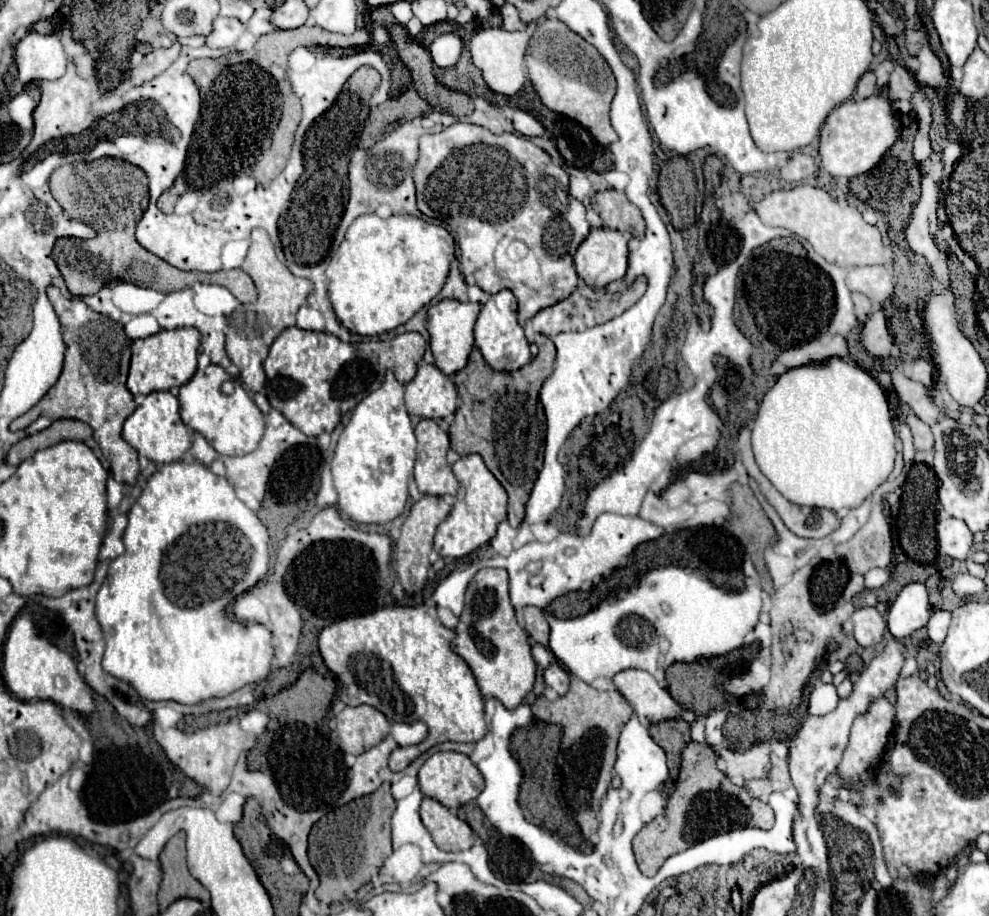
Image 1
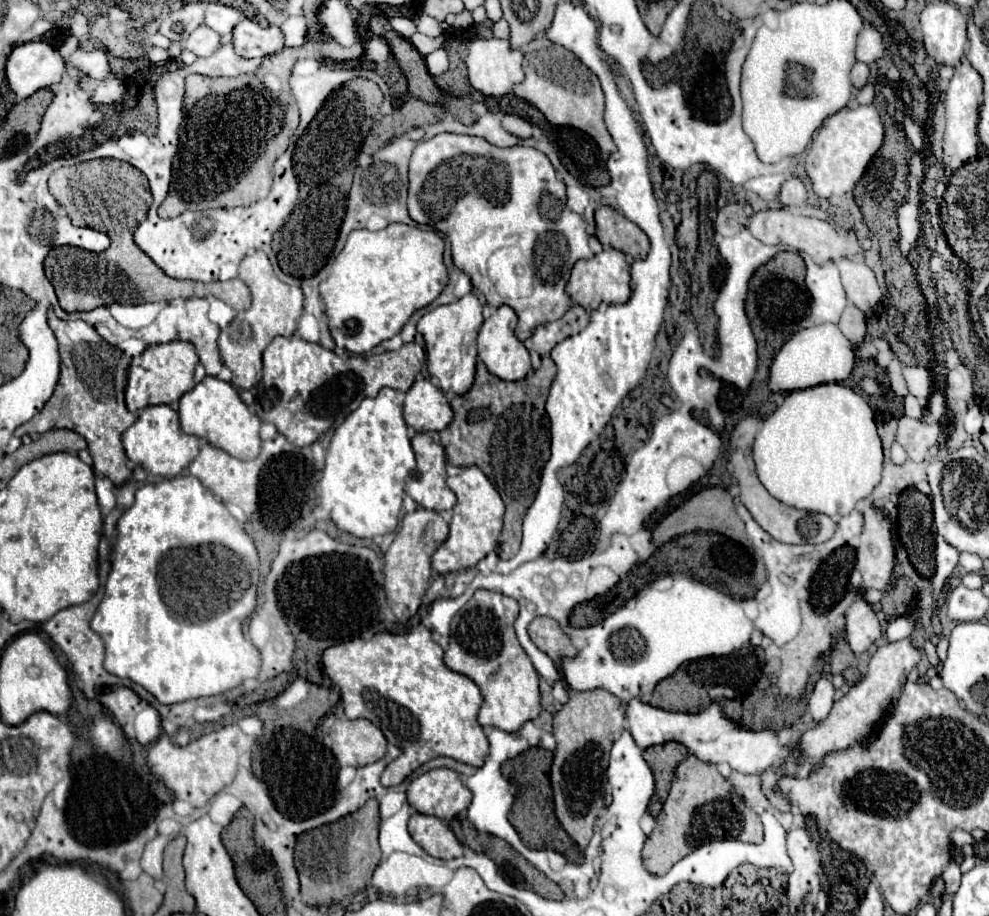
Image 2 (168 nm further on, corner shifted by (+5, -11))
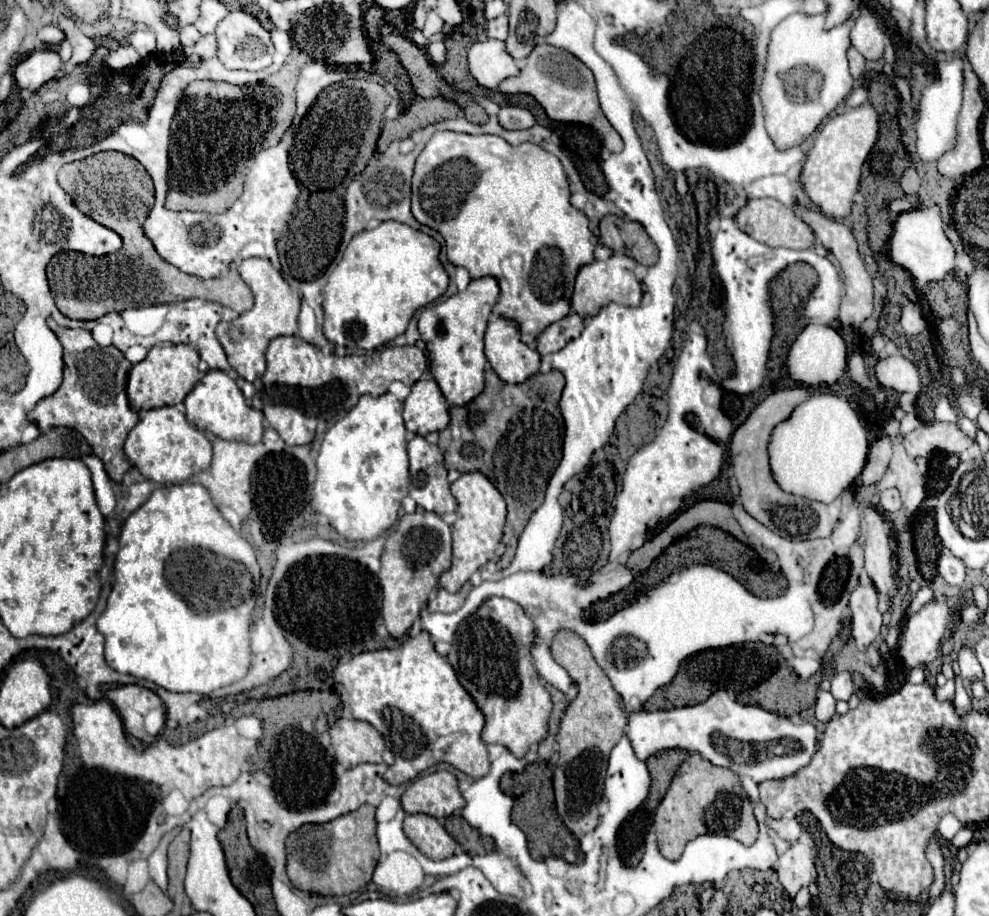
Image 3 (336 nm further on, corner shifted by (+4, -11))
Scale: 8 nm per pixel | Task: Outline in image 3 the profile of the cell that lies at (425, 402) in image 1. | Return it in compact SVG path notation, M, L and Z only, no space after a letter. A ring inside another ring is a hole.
M416 381L404 401L404 423L410 433L428 435L448 427L450 415L446 399L436 381Z

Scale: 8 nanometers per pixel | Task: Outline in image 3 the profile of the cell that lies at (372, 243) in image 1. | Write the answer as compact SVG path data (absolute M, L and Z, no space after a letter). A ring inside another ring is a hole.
M382 221L376 229L358 233L324 287L326 339L342 347L376 349L402 335L420 307L446 293L448 275L438 253L438 241L398 221Z

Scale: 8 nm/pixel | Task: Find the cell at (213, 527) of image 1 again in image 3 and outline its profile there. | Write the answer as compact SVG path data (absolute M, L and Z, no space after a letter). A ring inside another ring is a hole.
M182 483L182 485L164 485L160 489L156 489L150 499L138 509L134 511L120 533L120 551L116 555L116 563L114 563L114 575L116 575L116 583L112 587L112 593L108 597L108 605L106 611L100 615L98 619L98 629L100 633L106 637L106 661L108 665L118 671L118 673L128 673L134 675L138 679L148 679L168 691L174 693L200 693L200 695L208 695L214 689L232 685L236 681L240 681L250 667L250 659L252 659L252 651L250 651L250 615L254 609L254 579L258 573L258 563L256 563L256 555L252 545L240 537L240 533L236 533L232 529L232 525L220 515L220 511L214 507L210 493L200 485L200 483Z

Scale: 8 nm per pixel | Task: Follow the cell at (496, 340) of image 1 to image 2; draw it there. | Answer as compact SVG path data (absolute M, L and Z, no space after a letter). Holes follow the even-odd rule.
M501 305L483 321L479 337L477 337L479 359L485 363L489 373L493 373L495 377L499 377L503 381L519 381L531 369L529 353L527 353L525 345L515 337L515 325L517 325L515 311L507 305Z

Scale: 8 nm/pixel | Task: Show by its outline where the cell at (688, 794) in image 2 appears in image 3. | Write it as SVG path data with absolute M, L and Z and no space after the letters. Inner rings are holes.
M692 753L676 771L666 797L656 809L654 831L662 855L676 859L692 837L704 833L728 835L742 845L752 845L758 837L758 823L752 813L752 803L742 789L740 777L730 769L712 765L710 761L702 759L700 753Z

